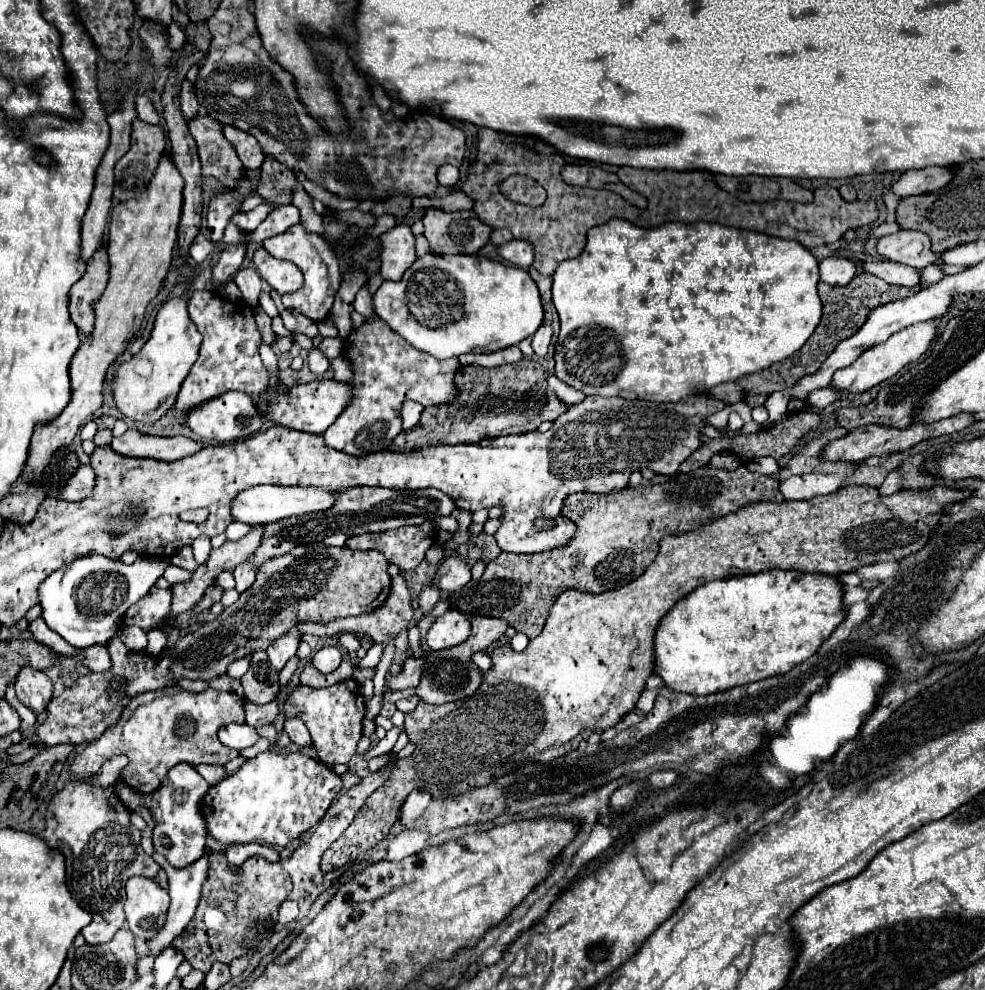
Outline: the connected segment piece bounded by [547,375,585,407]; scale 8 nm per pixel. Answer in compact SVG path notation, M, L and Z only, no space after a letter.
M551 375L551 377L547 379L547 383L549 383L549 387L555 391L555 395L557 395L567 407L585 399L585 395L577 393L573 387L567 387L567 385L565 385L561 379L557 379L555 375Z

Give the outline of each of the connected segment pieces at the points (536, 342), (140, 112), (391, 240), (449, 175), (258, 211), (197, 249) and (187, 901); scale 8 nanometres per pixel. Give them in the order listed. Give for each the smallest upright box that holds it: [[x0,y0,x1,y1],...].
[[531,323,553,357],[135,95,159,123],[381,223,417,281],[437,165,459,187],[230,203,275,231],[193,235,213,263],[151,852,209,955]]

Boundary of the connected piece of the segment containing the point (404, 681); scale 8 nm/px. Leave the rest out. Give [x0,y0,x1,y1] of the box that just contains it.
[389,657,427,689]

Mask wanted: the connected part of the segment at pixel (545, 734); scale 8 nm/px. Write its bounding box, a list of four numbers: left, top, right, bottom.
[323,487,969,873]

